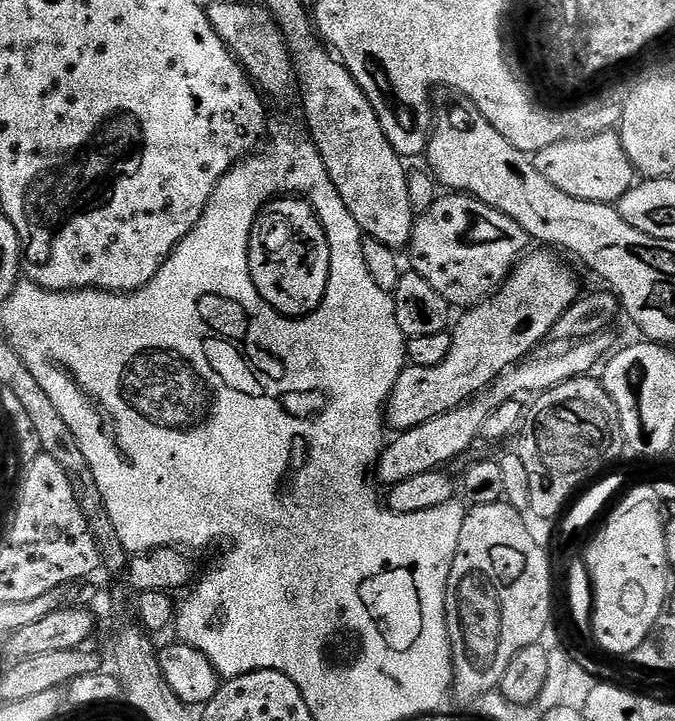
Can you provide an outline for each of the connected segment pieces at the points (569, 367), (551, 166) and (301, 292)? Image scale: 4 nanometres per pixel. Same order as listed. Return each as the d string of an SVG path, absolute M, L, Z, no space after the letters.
M603 335L594 340L584 340L581 344L565 347L557 356L537 355L535 358L525 358L519 364L507 368L493 384L488 385L483 394L469 400L467 404L459 404L452 412L442 414L438 418L430 418L430 422L422 422L422 426L414 426L399 433L393 444L392 441L385 443L384 451L374 465L375 479L381 485L384 483L384 486L391 486L398 482L406 482L406 478L414 478L417 474L434 472L448 466L444 464L458 459L475 440L481 439L482 422L486 422L486 418L494 410L498 410L502 402L520 400L527 392L532 392L531 394L549 392L562 382L589 375L593 371L591 368L596 363L599 365L609 355L608 339L607 335Z
M612 130L588 134L585 140L569 138L535 153L534 163L538 174L546 178L562 194L595 204L615 205L634 186L634 169L626 154L619 135Z
M283 198L262 212L248 250L255 288L281 316L301 319L321 304L329 282L330 246L324 228L305 205Z

